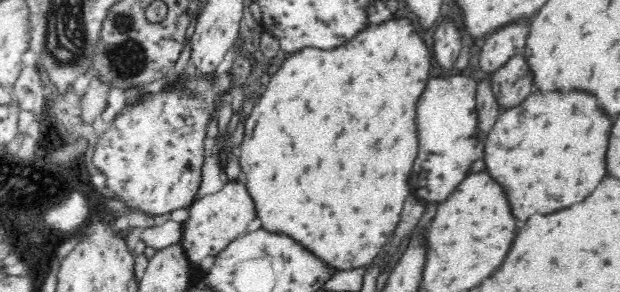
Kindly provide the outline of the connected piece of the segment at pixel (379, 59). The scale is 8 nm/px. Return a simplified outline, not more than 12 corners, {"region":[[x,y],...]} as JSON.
{"region":[[304,48],[246,122],[262,228],[345,271],[396,228],[432,54]]}

